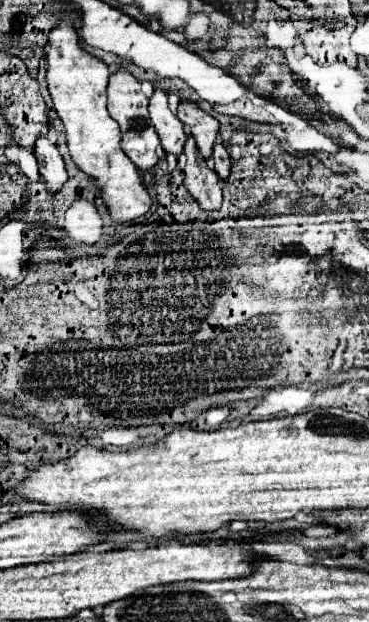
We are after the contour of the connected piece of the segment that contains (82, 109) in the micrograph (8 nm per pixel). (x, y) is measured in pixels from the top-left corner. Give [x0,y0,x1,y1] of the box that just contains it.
[47,21,153,223]

